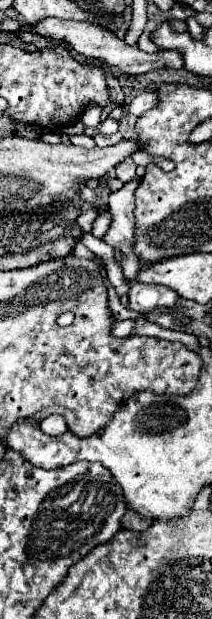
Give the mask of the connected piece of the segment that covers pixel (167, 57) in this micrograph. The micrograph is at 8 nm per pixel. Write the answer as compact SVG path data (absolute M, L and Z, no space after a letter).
M43 19L39 21L39 25L33 27L35 33L43 35L43 37L53 37L59 41L69 43L77 53L89 57L91 61L101 61L107 63L111 67L117 67L119 71L127 73L127 75L141 75L153 69L161 69L161 67L171 67L171 69L181 69L183 67L183 59L177 51L157 51L157 53L143 53L137 47L129 47L125 45L125 41L117 39L111 31L101 29L99 23L87 23L87 21L65 21L65 19Z

